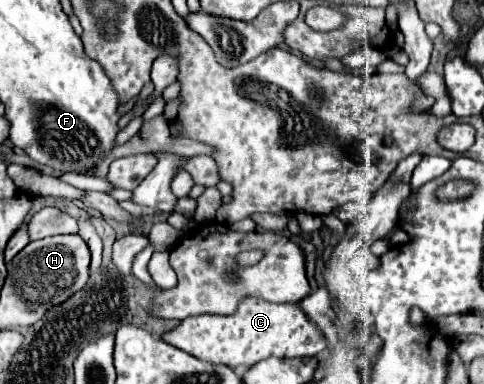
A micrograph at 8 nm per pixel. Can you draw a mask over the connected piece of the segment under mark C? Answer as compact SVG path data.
M247 298L239 304L239 312L231 316L215 316L215 314L203 314L185 318L177 328L171 332L161 334L161 338L203 360L209 364L223 364L229 368L237 366L255 366L257 362L265 358L305 358L305 356L317 356L325 350L325 336L317 330L315 324L305 316L305 312L299 308L299 304L273 304L265 302L261 298Z

